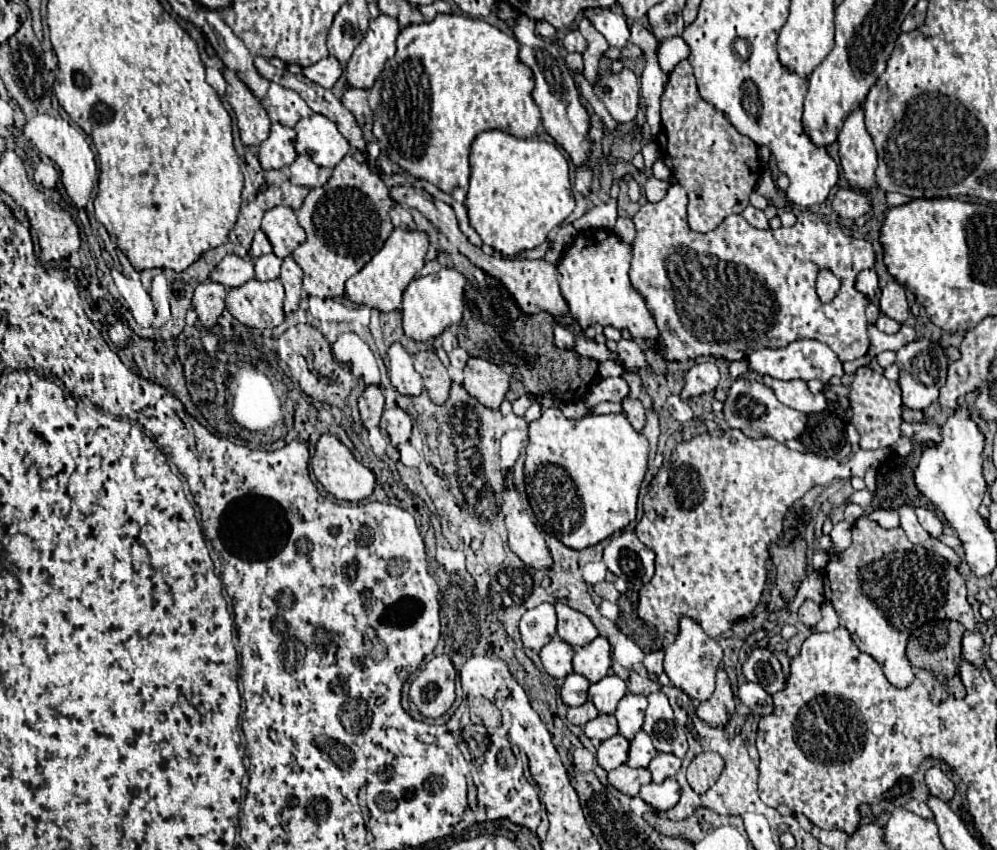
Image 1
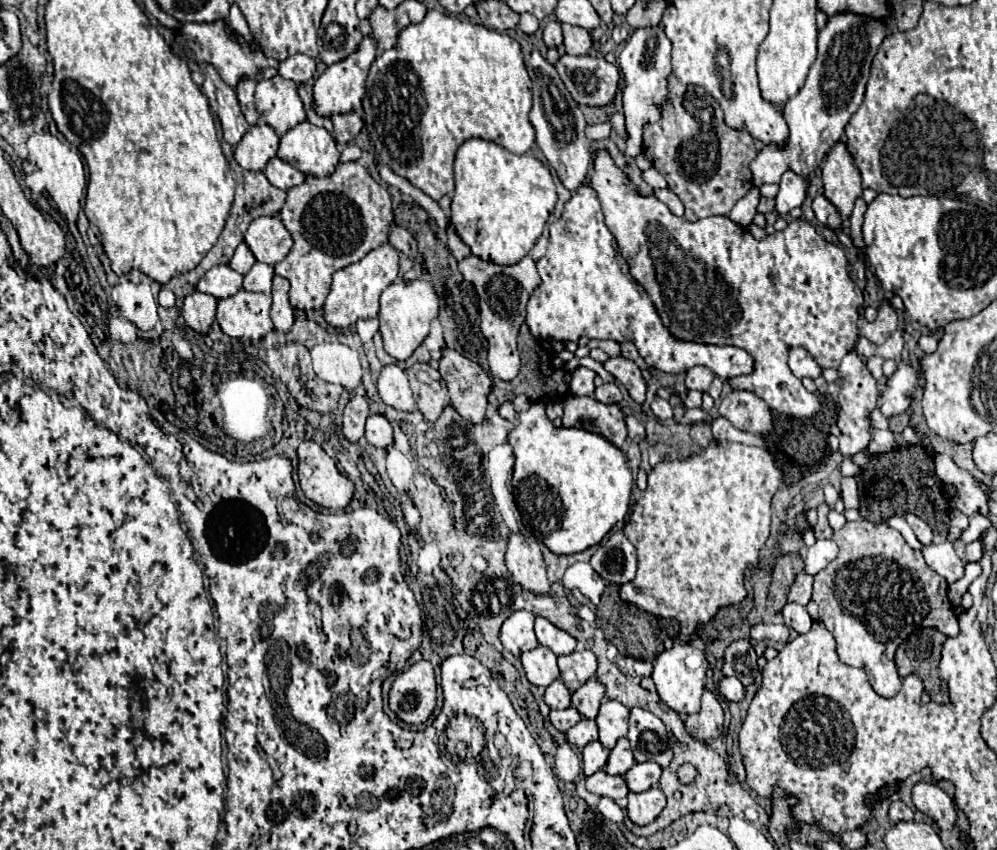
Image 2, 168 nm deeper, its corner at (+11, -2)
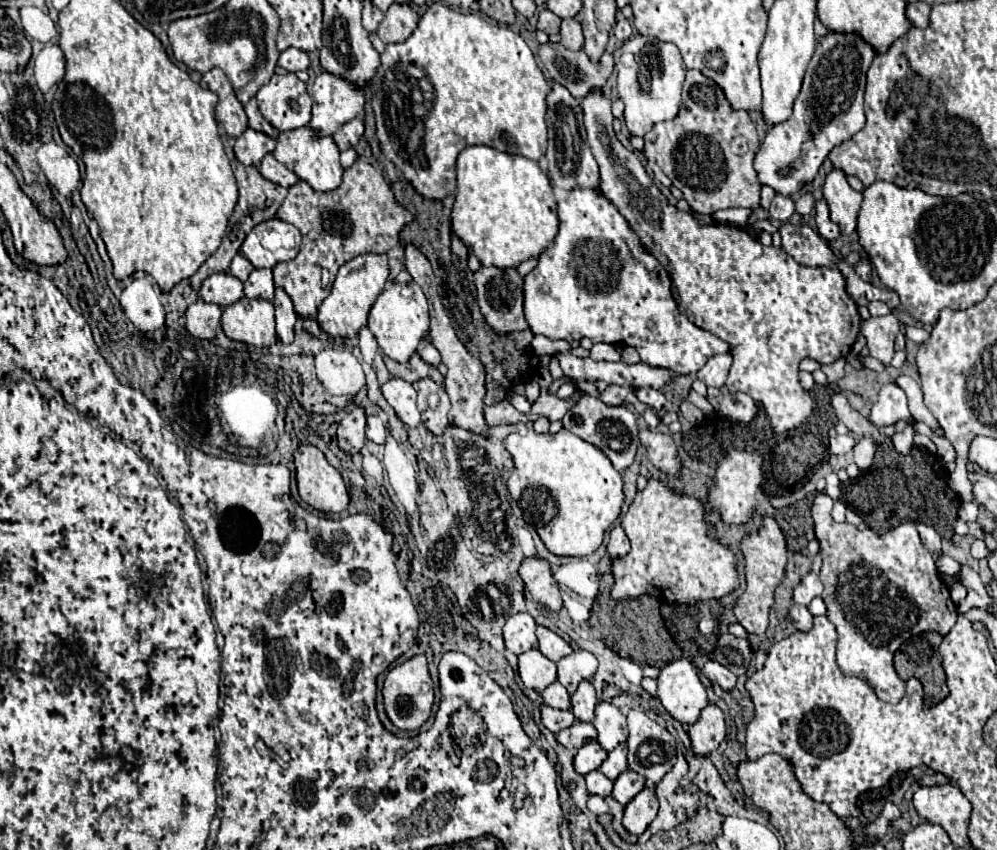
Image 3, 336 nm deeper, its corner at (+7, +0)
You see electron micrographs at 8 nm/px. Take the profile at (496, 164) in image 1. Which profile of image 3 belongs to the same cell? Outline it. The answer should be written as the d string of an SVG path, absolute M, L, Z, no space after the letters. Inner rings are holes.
M467 146L457 158L457 194L451 212L453 232L483 266L517 268L531 256L539 256L557 234L557 204L549 176L535 160L511 156L491 146Z

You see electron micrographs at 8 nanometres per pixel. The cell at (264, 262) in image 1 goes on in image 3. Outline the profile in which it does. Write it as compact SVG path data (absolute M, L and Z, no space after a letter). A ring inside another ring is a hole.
M257 268L245 280L245 296L247 298L273 298L273 272L269 268Z

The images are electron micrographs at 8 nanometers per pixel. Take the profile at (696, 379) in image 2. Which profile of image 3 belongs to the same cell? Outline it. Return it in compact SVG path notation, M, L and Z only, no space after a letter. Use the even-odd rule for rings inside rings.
M717 354L717 356L709 358L709 362L697 372L697 378L701 382L705 382L707 386L721 388L725 384L729 366L731 366L731 354Z

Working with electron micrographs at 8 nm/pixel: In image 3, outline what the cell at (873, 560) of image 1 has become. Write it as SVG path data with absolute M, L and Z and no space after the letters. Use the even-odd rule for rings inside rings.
M903 522L897 528L877 534L871 528L859 530L851 524L835 524L835 530L821 530L817 528L817 540L823 548L823 566L819 578L823 582L823 602L827 606L827 618L837 628L837 664L845 674L853 674L863 678L875 694L889 704L897 704L905 694L905 682L897 676L893 668L893 654L895 650L909 640L913 634L935 630L941 636L947 636L949 630L957 622L957 608L949 596L949 588L945 586L943 578L939 576L935 562L929 550L919 540L913 522Z

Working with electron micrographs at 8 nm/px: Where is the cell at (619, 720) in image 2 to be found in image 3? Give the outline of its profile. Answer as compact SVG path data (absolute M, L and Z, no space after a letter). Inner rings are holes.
M599 702L597 704L597 714L593 720L599 736L597 742L609 752L613 750L619 742L627 740L627 720L625 714L613 706L611 702Z

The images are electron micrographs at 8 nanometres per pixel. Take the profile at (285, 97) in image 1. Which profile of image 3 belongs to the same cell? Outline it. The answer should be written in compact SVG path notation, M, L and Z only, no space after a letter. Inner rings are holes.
M291 72L283 74L283 76L275 74L269 84L259 88L257 102L259 102L259 110L261 110L263 118L273 128L277 128L279 132L287 132L287 130L295 130L295 128L307 126L309 120L311 120L311 96L307 94L307 86Z

